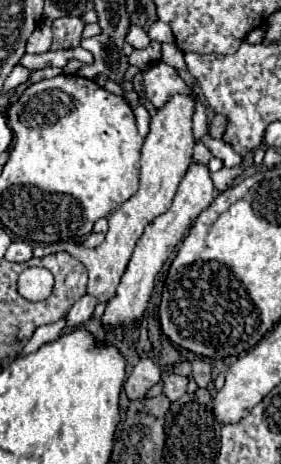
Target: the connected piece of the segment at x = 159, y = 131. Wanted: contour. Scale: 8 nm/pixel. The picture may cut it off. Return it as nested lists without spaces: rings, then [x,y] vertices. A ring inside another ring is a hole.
[[[175,94],[167,100],[163,108],[157,110],[155,116],[151,116],[151,130],[143,142],[141,148],[141,184],[135,196],[131,196],[123,206],[119,206],[109,216],[109,232],[105,236],[105,242],[97,248],[87,248],[77,242],[57,242],[57,244],[37,244],[33,250],[33,256],[49,256],[53,252],[65,250],[73,254],[89,272],[89,286],[87,292],[97,296],[99,302],[107,302],[117,286],[121,276],[127,270],[127,264],[133,256],[133,250],[137,246],[137,240],[143,236],[145,228],[157,218],[159,214],[167,212],[173,196],[177,192],[179,182],[183,180],[187,168],[193,162],[193,114],[195,114],[197,102],[187,94]]]

